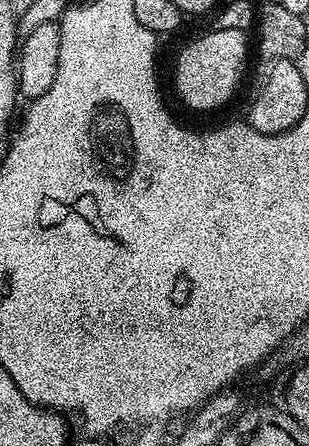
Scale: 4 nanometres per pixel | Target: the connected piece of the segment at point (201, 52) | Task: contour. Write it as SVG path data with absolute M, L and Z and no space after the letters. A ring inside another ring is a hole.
M209 28L209 33L196 37L176 57L176 89L180 97L192 109L216 109L224 105L236 93L240 85L240 76L244 73L244 64L248 61L248 36L242 29Z

